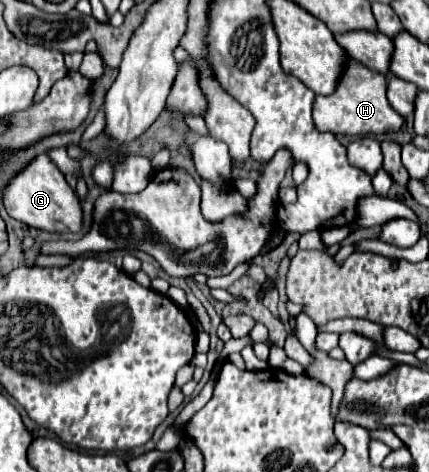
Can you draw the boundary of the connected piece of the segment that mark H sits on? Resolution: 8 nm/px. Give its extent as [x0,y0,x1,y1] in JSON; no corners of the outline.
[313,56,403,134]

